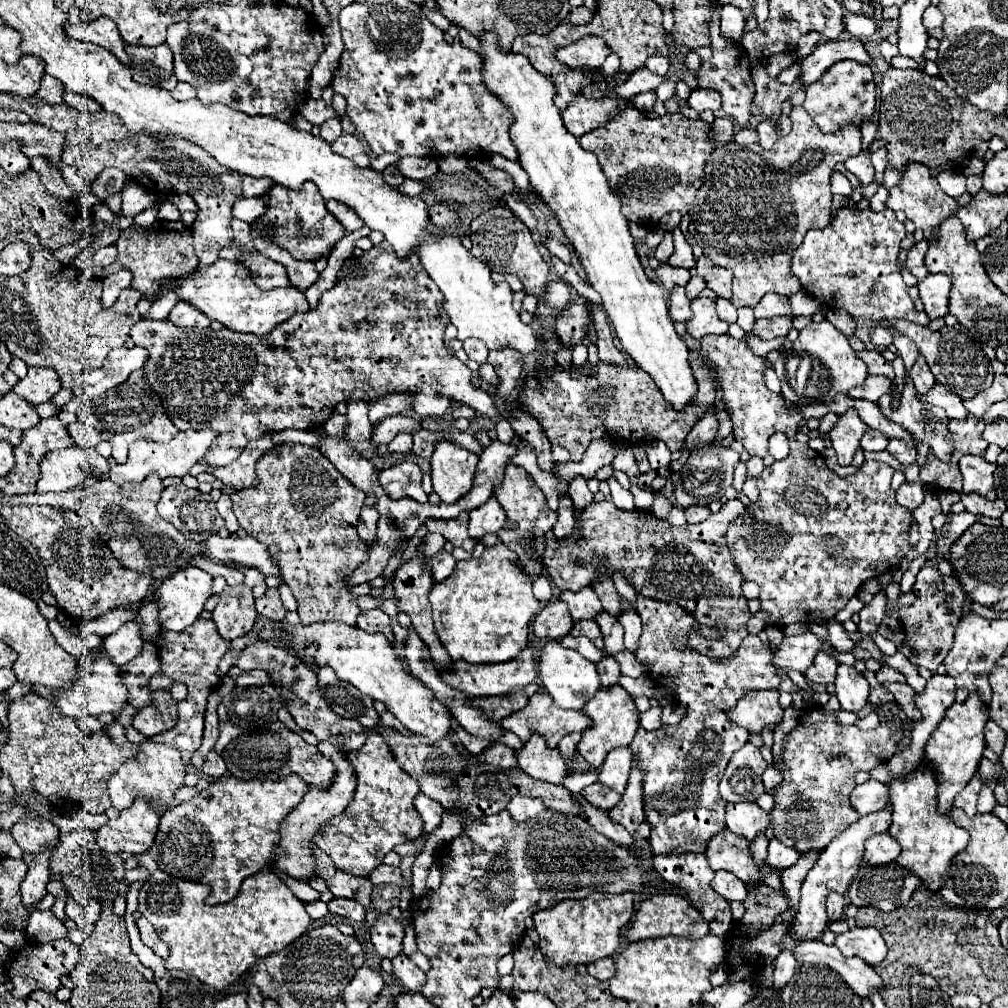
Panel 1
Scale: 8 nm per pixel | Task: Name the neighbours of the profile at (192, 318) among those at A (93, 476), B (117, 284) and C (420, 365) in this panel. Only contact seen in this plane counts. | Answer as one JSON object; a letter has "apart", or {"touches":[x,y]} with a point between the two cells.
{"A":"apart","B":"apart","C":{"touches":[186,327]}}

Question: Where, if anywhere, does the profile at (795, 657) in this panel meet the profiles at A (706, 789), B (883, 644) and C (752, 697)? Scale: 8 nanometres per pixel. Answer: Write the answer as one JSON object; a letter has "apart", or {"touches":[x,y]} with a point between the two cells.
{"A":{"touches":[772,661]},"B":"apart","C":"apart"}

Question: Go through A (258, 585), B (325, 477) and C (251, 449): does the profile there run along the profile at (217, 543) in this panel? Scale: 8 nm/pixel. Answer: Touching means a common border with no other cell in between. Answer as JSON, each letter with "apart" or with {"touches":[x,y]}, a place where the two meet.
{"A":{"touches":[256,569]},"B":{"touches":[267,553]},"C":"apart"}

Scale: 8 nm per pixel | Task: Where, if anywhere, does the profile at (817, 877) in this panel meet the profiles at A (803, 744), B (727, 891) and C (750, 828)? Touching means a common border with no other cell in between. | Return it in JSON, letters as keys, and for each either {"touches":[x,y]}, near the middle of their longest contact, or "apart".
{"A":{"touches":[840,833]},"B":"apart","C":"apart"}

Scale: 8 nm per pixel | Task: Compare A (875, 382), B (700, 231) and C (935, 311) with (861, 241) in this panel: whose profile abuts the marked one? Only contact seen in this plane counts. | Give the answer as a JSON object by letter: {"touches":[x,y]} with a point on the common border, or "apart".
{"A":"apart","B":{"touches":[798,247]},"C":{"touches":[927,314]}}

